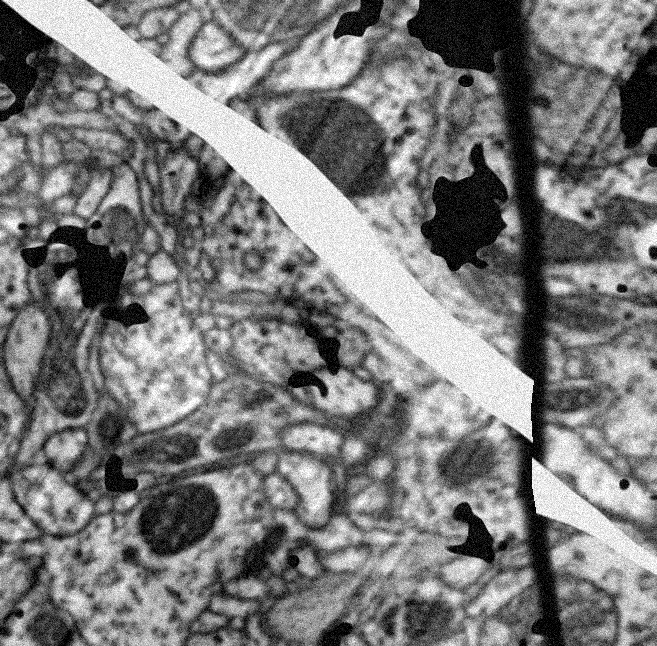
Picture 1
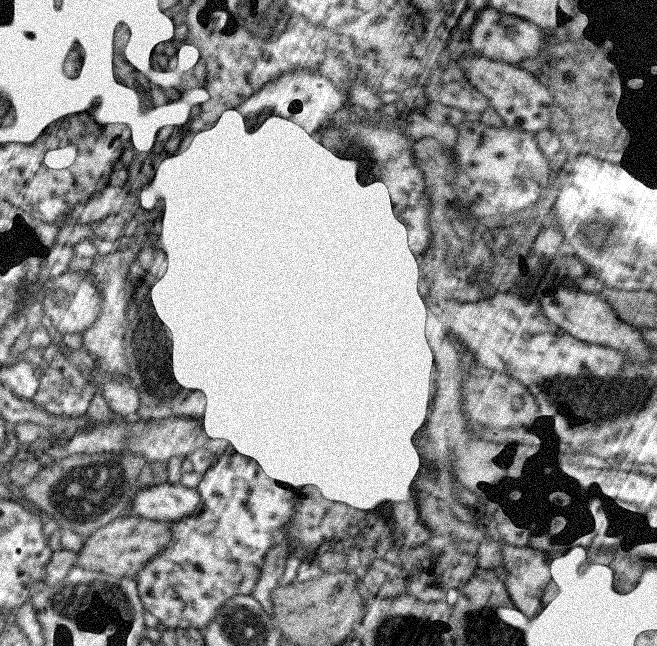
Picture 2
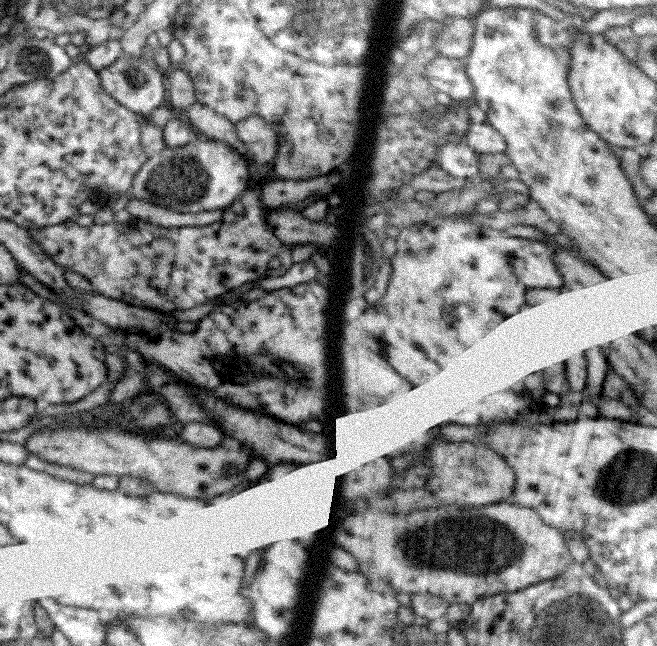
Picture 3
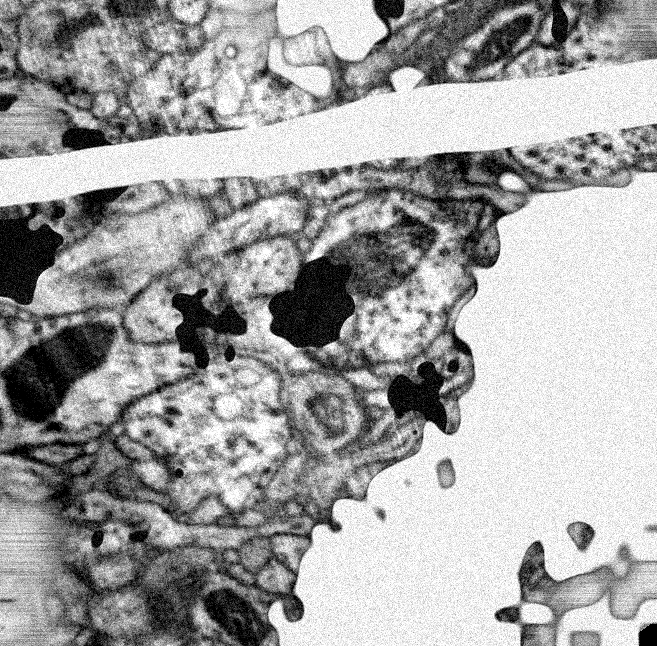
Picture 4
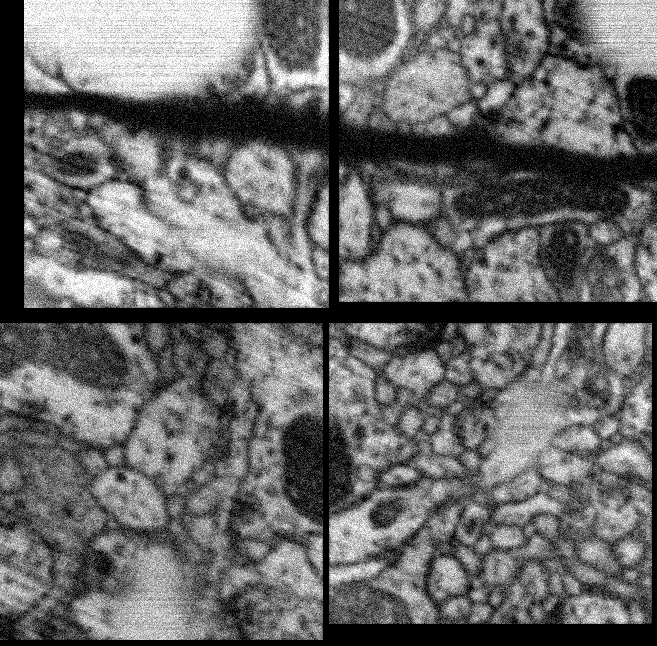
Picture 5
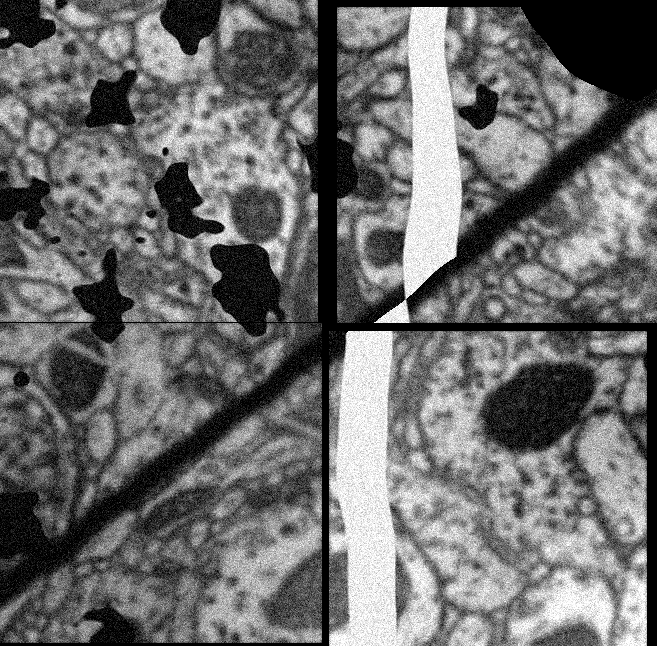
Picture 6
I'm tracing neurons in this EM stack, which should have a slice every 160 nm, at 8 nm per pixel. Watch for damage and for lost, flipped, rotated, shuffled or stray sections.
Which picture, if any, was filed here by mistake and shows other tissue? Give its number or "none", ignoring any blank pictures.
none

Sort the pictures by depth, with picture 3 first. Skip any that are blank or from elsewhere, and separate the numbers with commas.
3, 4, 2, 5, 1, 6

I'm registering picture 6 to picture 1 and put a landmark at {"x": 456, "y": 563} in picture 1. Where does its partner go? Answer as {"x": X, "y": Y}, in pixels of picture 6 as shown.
{"x": 116, "y": 421}

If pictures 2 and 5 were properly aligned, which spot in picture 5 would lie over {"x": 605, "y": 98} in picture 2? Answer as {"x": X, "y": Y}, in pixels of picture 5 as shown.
{"x": 57, "y": 486}

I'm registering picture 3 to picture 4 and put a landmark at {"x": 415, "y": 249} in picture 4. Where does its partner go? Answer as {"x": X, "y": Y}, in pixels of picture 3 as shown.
{"x": 240, "y": 358}

